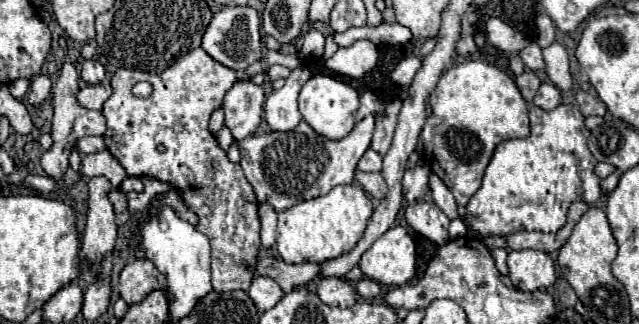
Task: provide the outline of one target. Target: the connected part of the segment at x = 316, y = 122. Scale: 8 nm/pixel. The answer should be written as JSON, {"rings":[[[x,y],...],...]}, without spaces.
{"rings":[[[316,74],[312,76],[300,90],[300,96],[298,96],[298,106],[300,106],[300,114],[302,118],[324,138],[330,138],[330,140],[340,140],[344,136],[350,134],[350,130],[354,128],[354,114],[358,110],[358,92],[332,78],[332,76],[326,76],[326,74]]]}

